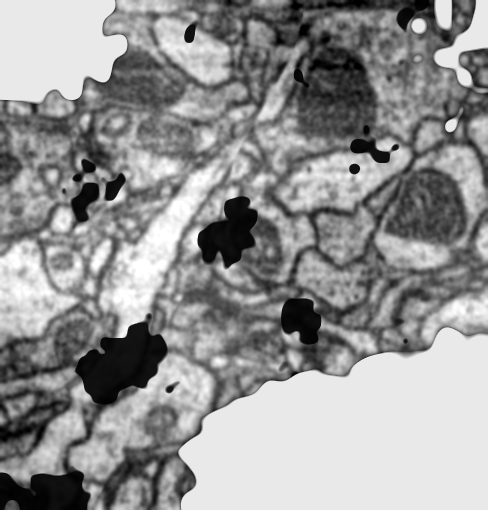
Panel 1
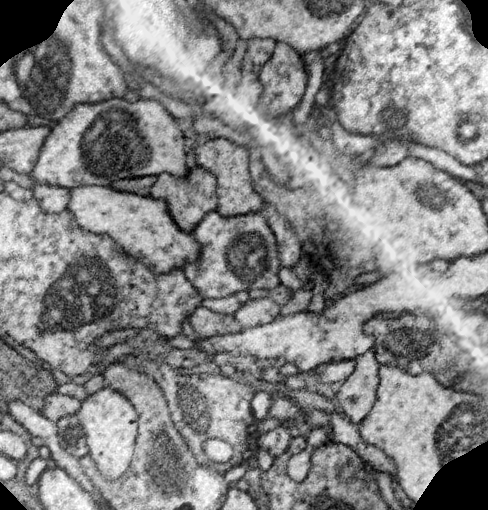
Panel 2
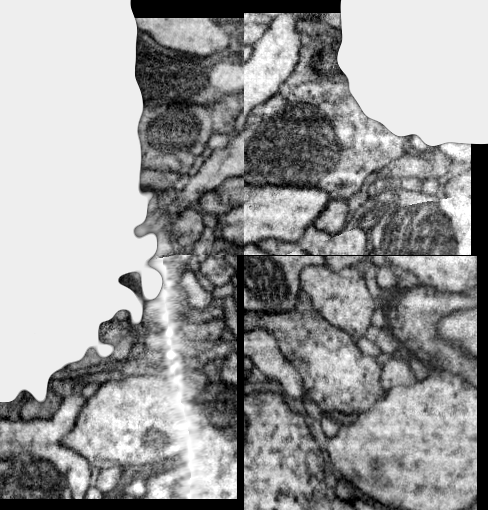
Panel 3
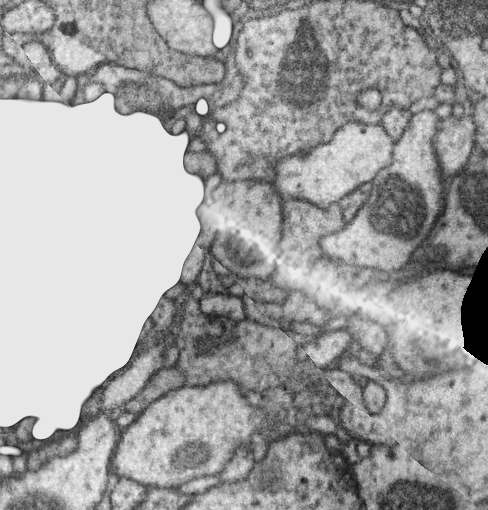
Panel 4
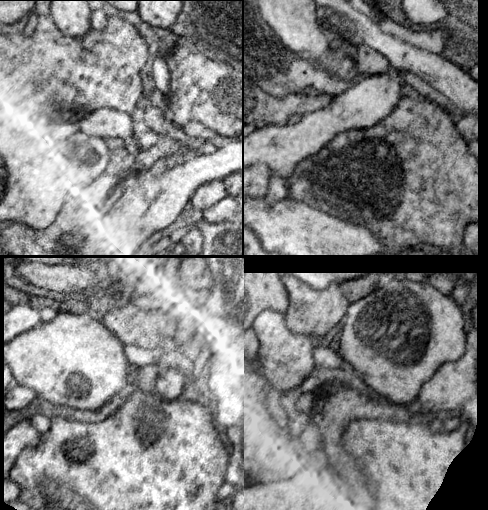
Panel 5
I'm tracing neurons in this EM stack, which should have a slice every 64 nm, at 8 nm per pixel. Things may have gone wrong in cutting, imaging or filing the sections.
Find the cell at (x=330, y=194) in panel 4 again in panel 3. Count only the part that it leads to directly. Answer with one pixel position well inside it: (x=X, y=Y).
(x=251, y=214)

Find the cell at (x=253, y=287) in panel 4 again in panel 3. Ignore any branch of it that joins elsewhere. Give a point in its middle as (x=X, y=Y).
(x=219, y=273)

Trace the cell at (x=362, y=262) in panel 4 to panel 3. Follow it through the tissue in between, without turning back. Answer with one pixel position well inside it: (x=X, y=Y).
(x=431, y=239)

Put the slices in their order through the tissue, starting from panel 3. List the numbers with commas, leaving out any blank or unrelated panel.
3, 5, 1, 2, 4

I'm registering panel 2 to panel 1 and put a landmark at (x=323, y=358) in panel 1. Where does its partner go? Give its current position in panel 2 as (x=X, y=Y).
(x=280, y=118)

